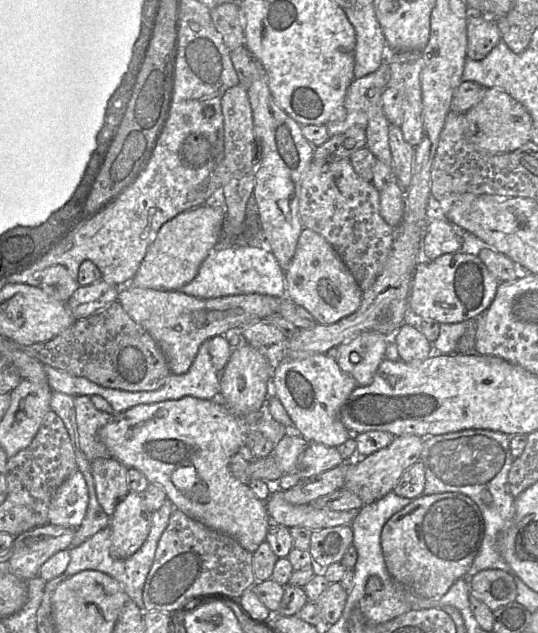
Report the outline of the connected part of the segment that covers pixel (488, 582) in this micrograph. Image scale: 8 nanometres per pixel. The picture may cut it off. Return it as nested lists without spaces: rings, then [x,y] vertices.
[[[500,569],[481,570],[472,575],[473,595],[491,611],[516,601],[517,587],[513,577]]]

